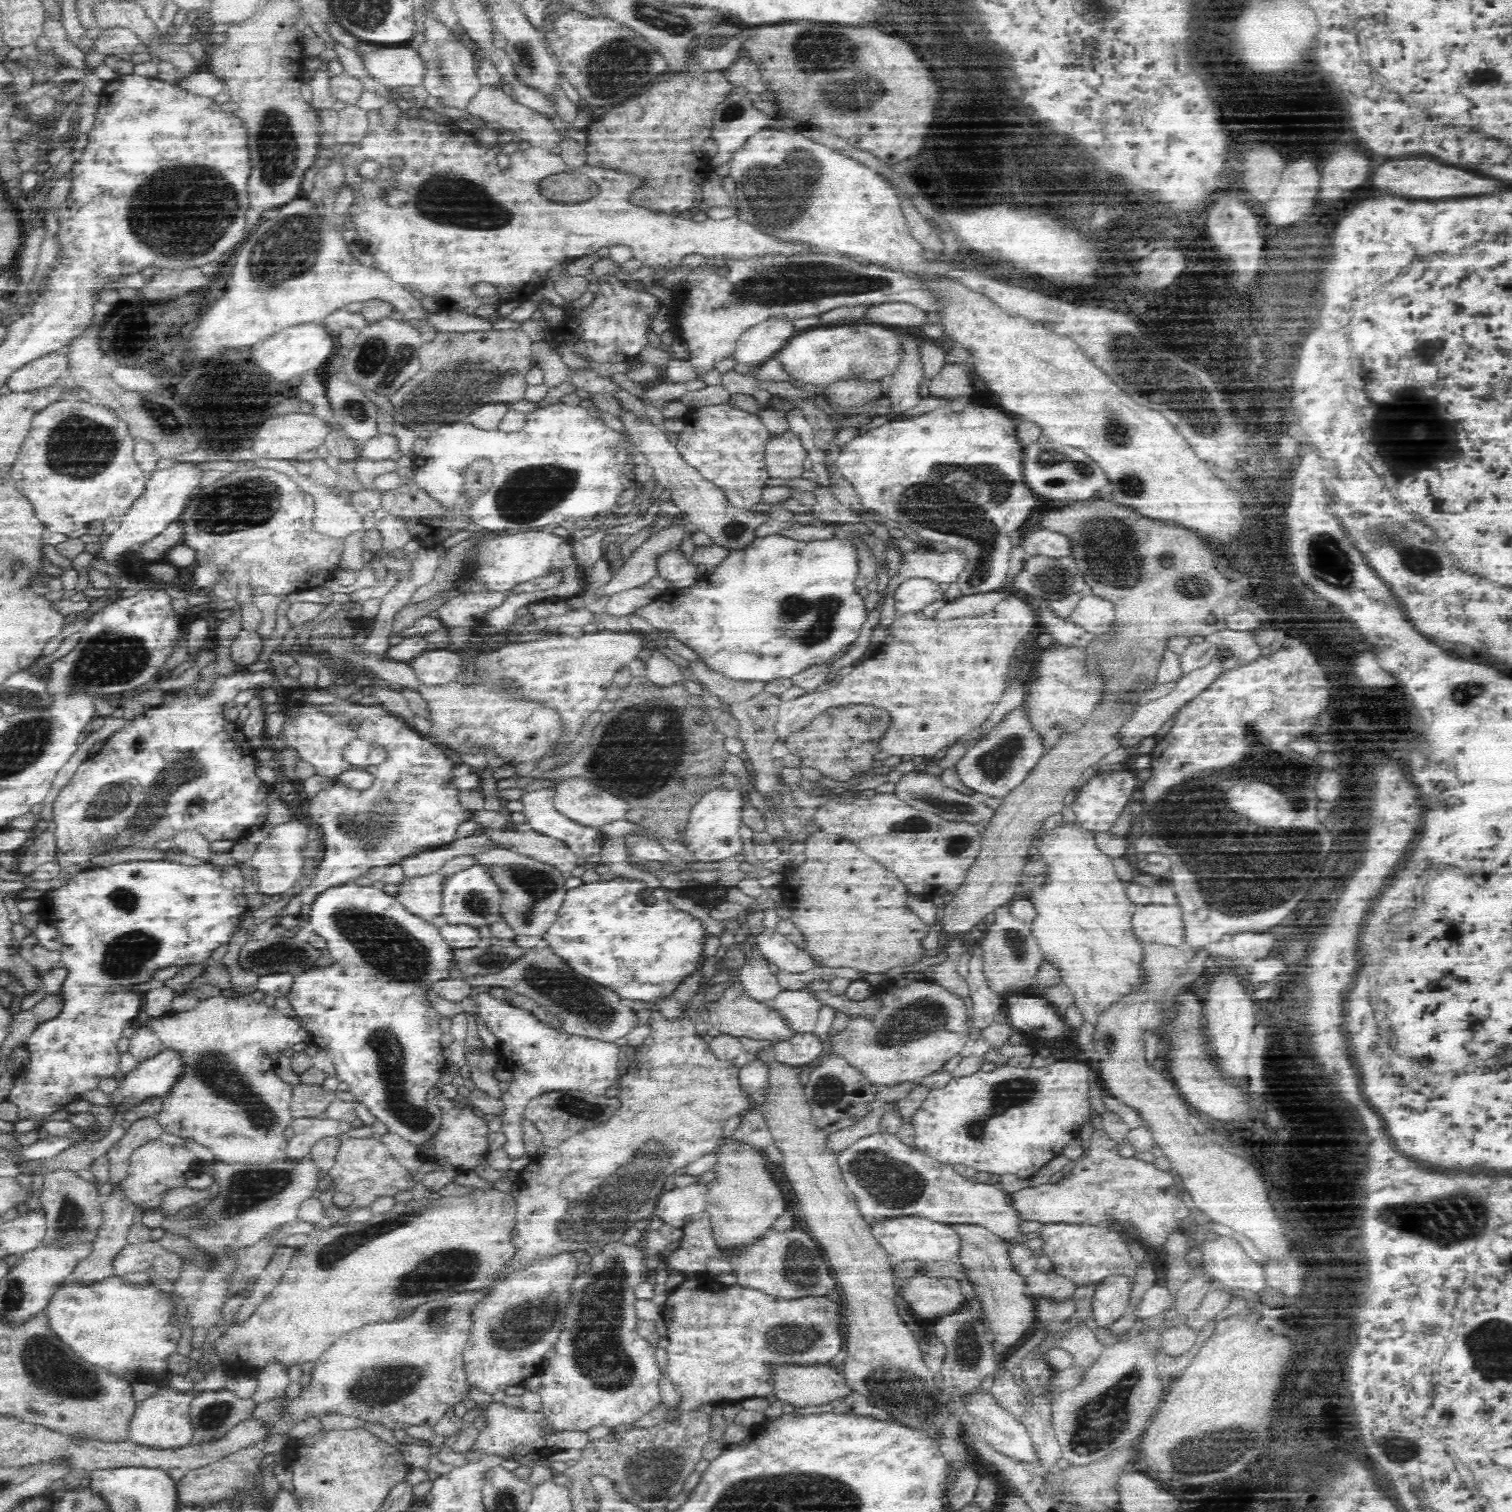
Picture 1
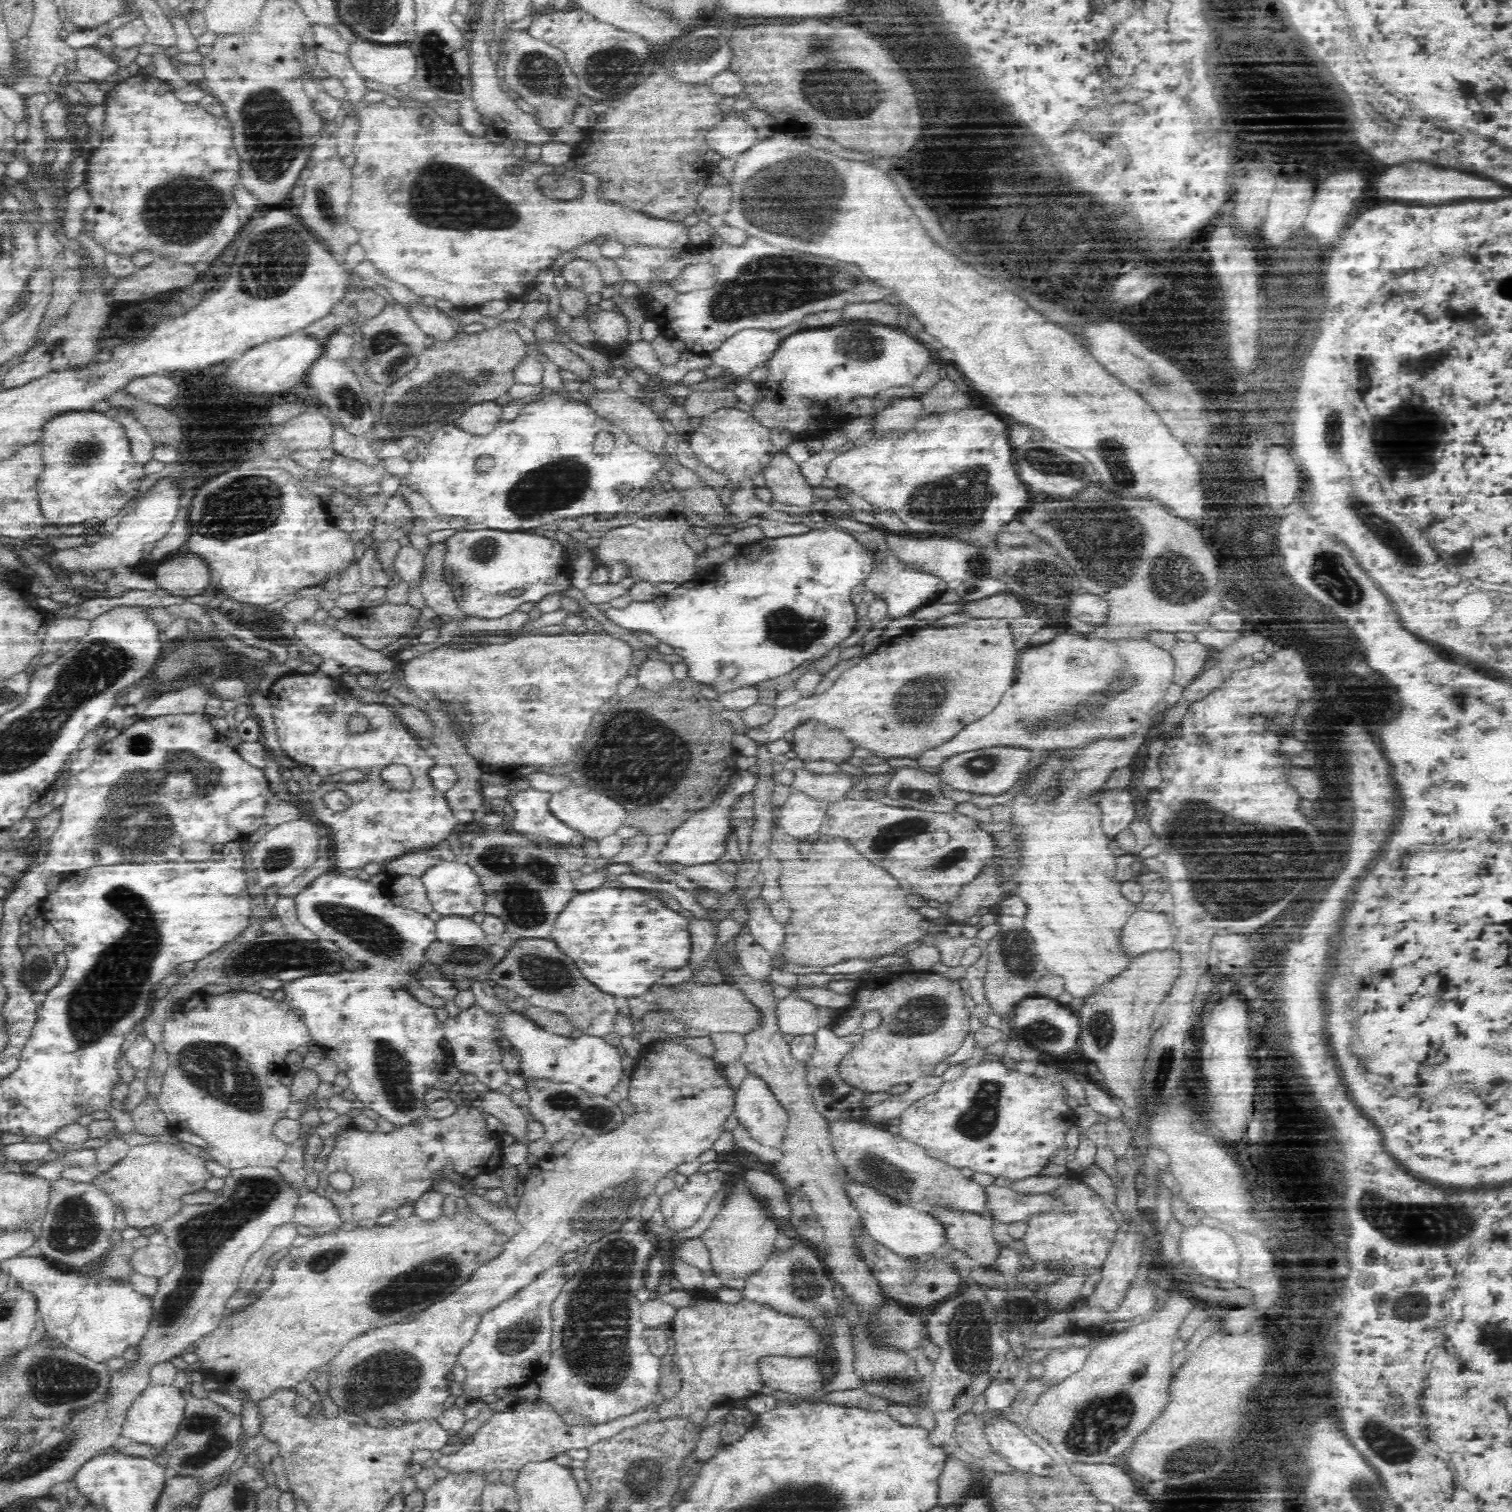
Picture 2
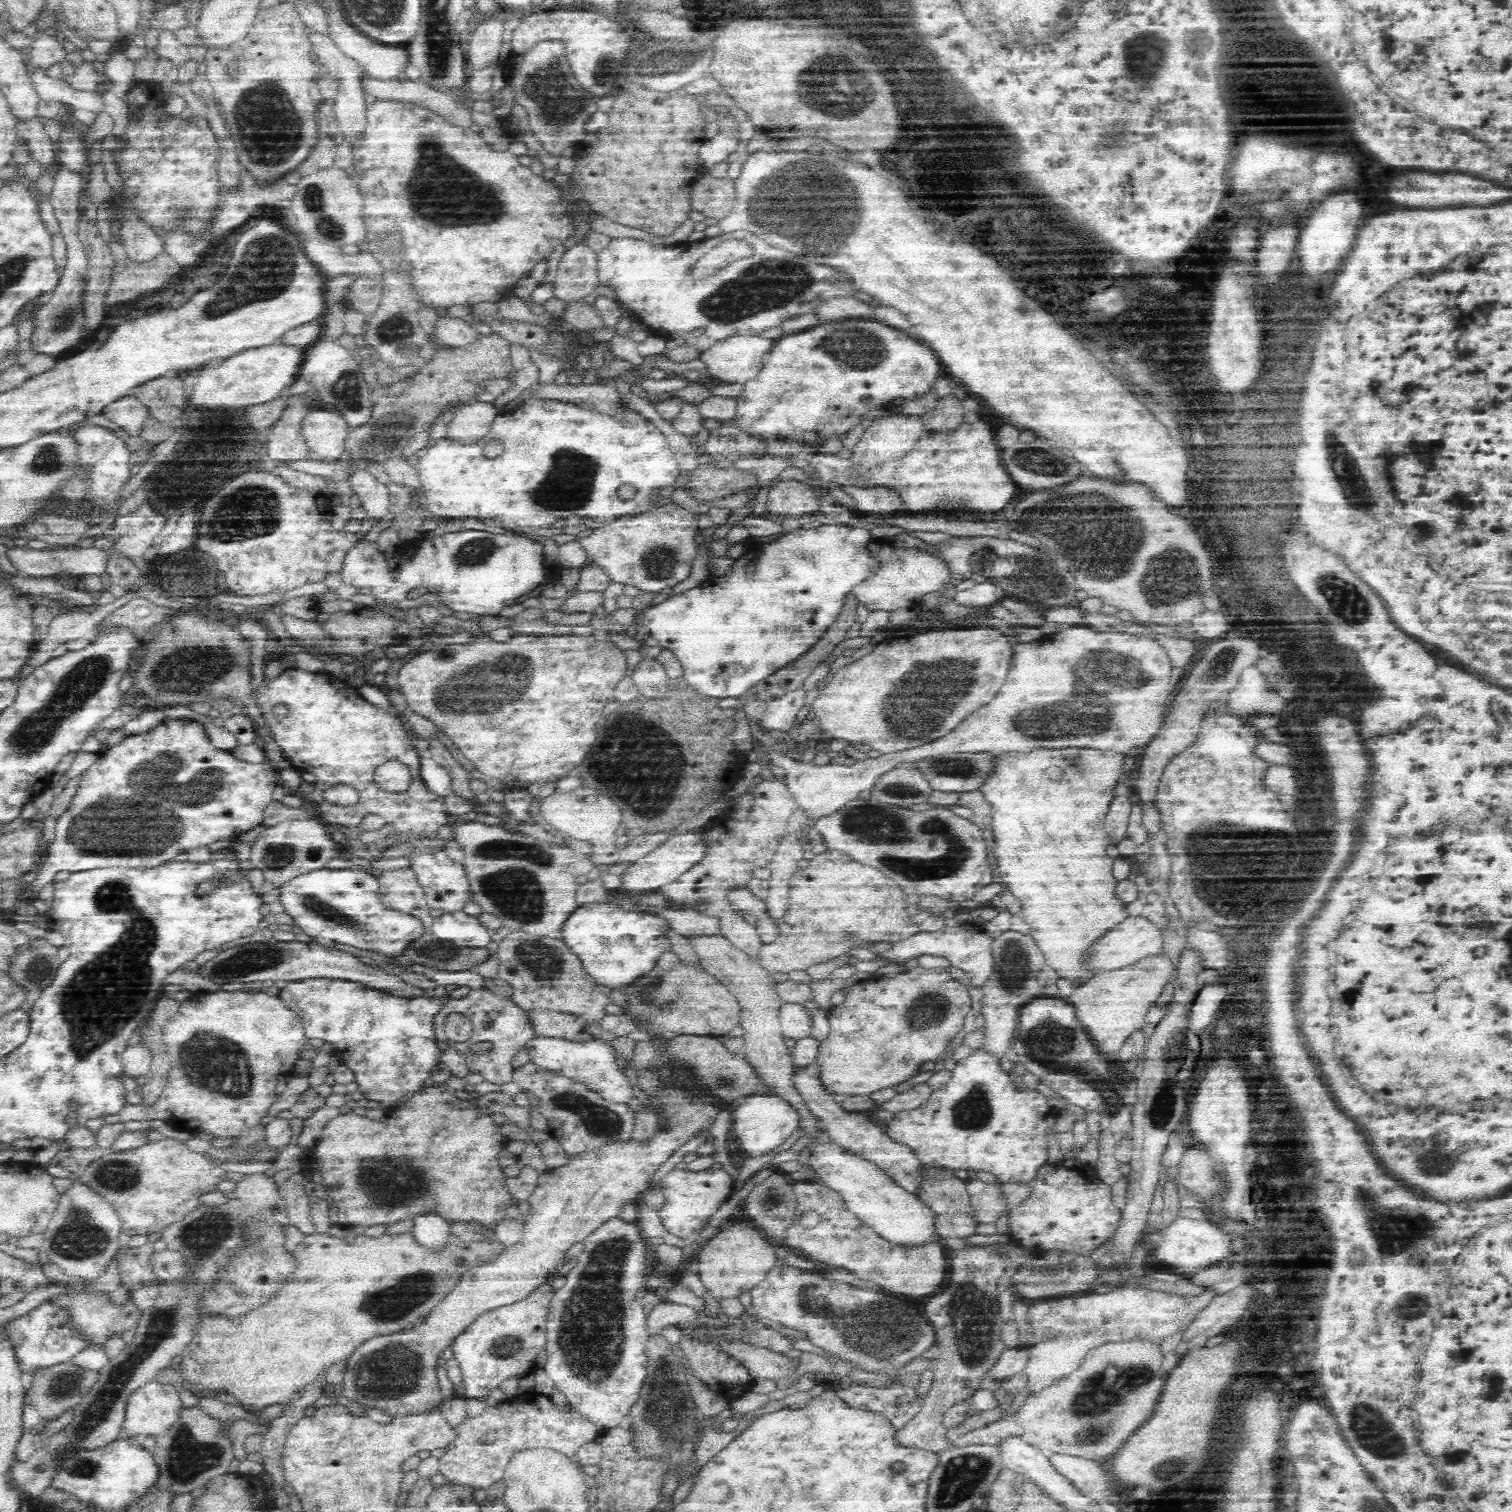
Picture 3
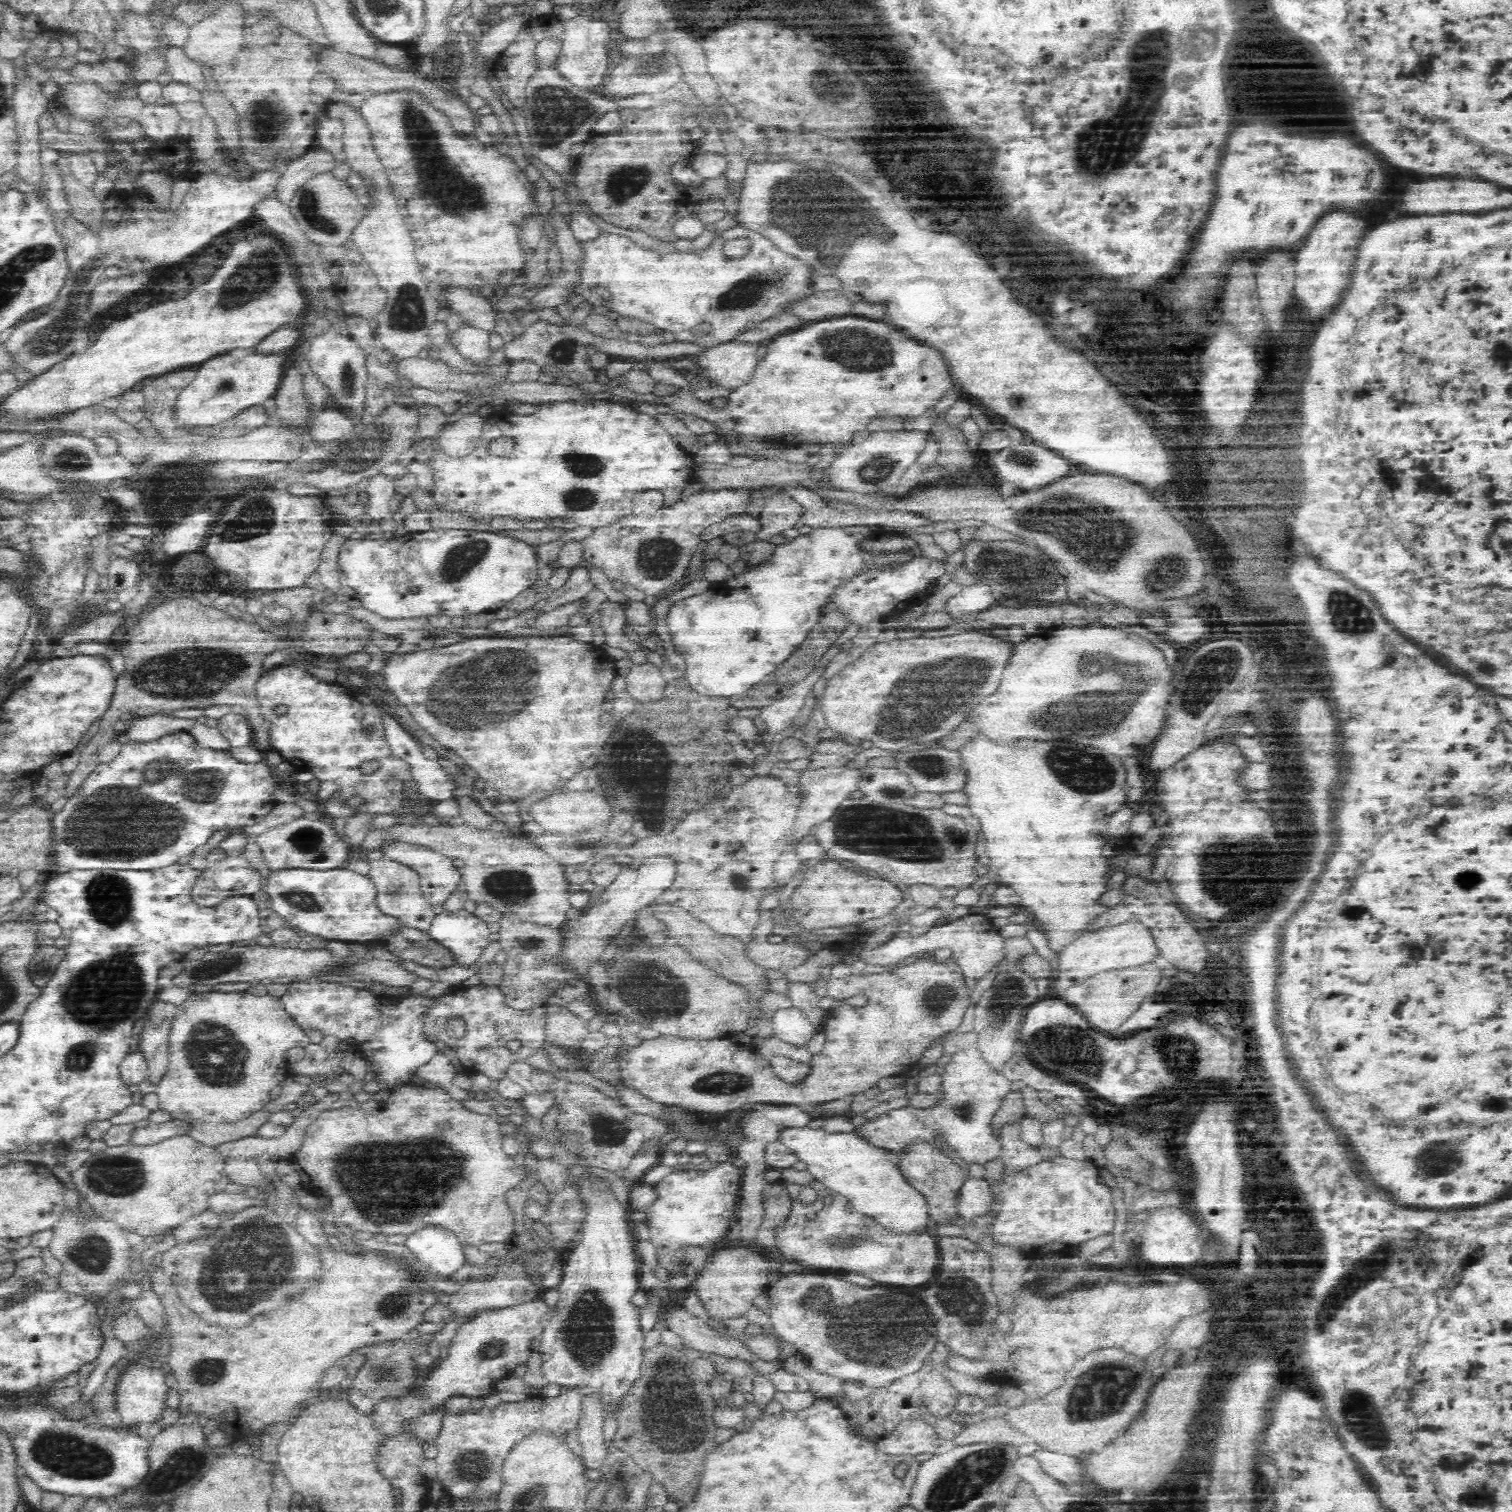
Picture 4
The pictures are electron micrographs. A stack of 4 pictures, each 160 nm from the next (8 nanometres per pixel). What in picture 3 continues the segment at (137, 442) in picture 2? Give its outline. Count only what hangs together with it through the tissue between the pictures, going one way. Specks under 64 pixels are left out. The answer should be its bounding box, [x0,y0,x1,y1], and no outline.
[102,395,149,436]

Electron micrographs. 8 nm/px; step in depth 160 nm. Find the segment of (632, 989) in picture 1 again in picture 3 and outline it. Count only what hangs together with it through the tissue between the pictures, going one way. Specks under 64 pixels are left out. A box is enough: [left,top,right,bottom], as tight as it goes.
[561,894,674,991]

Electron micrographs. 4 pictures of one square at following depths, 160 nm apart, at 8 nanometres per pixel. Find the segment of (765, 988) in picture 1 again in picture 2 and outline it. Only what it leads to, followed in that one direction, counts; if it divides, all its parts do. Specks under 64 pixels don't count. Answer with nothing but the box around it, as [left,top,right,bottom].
[735,927,771,979]

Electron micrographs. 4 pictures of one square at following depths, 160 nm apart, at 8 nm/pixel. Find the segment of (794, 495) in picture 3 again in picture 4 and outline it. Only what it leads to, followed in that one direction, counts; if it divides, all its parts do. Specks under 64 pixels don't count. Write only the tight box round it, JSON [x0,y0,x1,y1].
[755,494,804,542]

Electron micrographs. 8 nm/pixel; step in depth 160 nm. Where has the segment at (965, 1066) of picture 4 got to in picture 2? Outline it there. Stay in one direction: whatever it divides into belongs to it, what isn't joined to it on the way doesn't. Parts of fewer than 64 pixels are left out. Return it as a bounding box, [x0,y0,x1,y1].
[898,1058,1076,1182]

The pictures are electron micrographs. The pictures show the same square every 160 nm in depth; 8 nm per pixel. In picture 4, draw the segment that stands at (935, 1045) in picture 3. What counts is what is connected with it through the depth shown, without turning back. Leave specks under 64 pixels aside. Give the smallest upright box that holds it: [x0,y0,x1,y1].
[619,957,970,1115]

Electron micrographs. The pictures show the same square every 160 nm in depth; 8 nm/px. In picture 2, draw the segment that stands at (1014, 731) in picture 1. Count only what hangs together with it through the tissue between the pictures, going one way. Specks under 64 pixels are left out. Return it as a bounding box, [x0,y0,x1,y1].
[936,746,1030,796]

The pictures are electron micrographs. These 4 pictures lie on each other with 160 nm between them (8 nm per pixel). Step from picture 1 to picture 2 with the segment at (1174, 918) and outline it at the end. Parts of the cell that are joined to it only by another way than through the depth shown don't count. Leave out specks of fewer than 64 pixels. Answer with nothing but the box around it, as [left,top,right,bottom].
[1120,910,1175,958]

